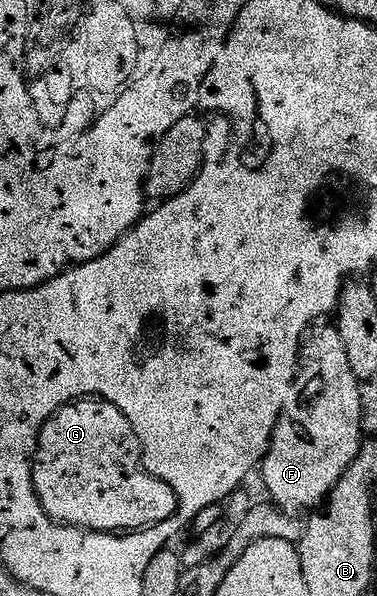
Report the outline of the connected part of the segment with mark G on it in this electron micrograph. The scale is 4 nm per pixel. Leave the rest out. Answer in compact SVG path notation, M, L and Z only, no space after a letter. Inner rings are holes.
M90 396L68 403L44 423L43 428L40 430L40 435L37 438L36 448L33 451L32 483L35 486L36 495L39 496L40 503L47 512L49 519L53 521L64 519L65 521L77 522L81 525L95 528L121 526L124 531L133 531L139 525L143 525L146 522L166 520L166 517L172 513L172 508L175 505L173 501L173 487L160 483L154 476L150 476L147 469L144 469L141 444L139 444L136 432L134 432L134 428L130 424L129 418L112 402Z

